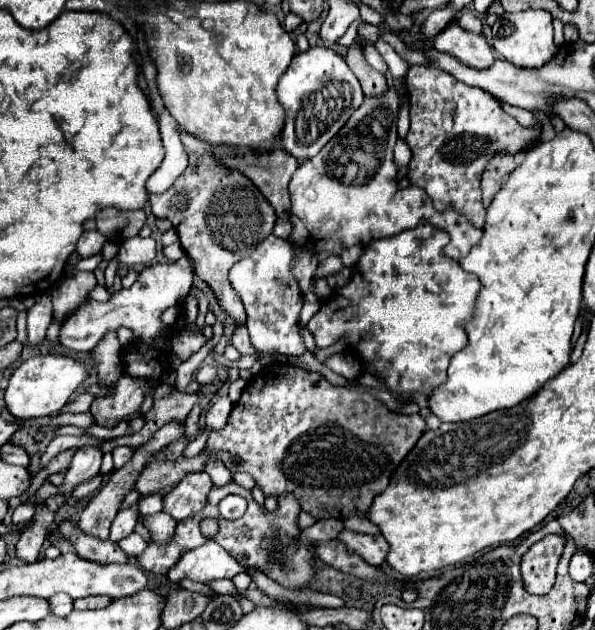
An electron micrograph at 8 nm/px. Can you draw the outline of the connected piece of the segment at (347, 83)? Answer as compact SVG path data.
M310 47L308 51L298 53L292 59L288 71L280 77L278 99L286 109L286 123L284 123L284 131L282 131L282 149L300 161L306 161L306 159L312 159L346 125L350 115L362 105L364 95L362 95L356 75L346 65L346 59L340 53L336 53L328 47Z

